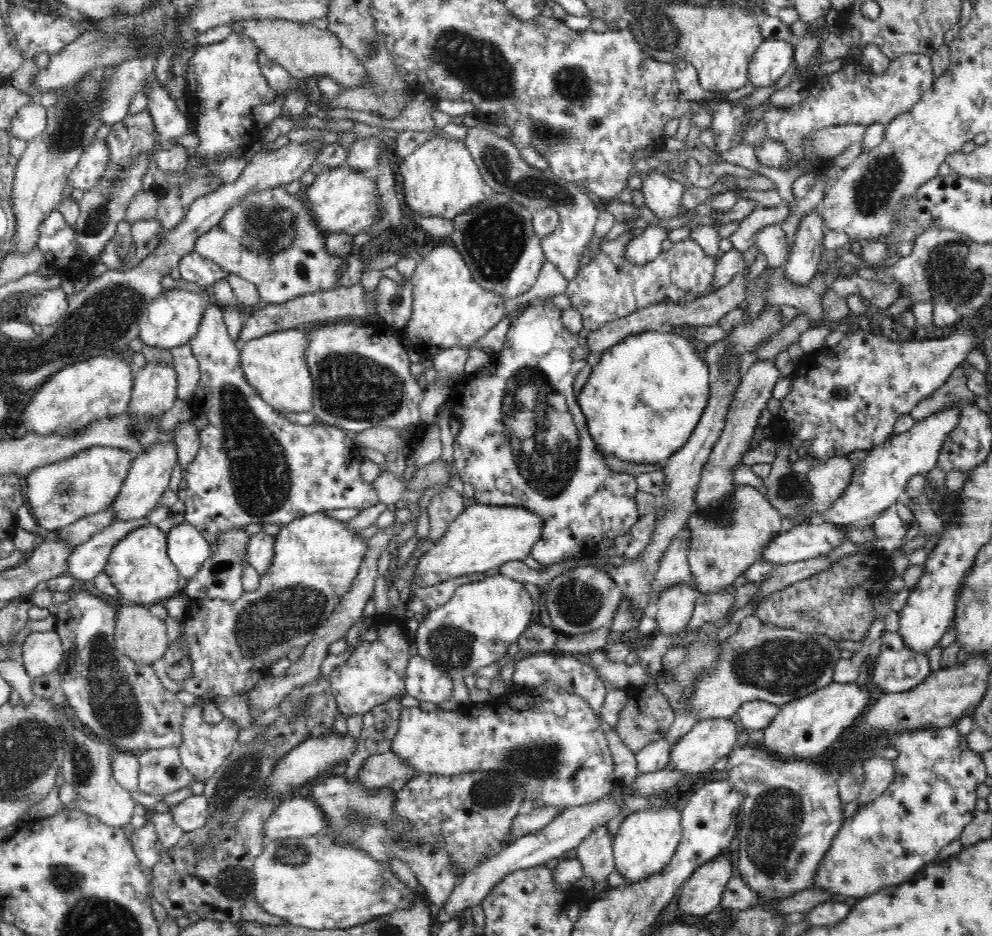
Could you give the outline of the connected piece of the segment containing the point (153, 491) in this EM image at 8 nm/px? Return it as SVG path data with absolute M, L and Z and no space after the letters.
M154 444L152 450L146 454L134 456L128 477L120 488L116 501L108 508L113 514L113 524L116 522L134 522L140 518L146 518L154 508L160 504L160 500L170 484L170 477L176 461L178 461L176 445L170 444L166 447Z

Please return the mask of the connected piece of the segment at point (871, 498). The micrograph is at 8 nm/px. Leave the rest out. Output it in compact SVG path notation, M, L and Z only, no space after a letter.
M958 402L939 413L932 413L922 422L917 422L909 431L902 434L893 433L886 442L874 447L864 460L858 461L860 464L856 466L850 486L828 510L824 510L822 521L846 527L856 521L872 519L895 505L905 492L908 480L912 476L931 473L937 466L942 442L946 440L948 432L956 428L962 408L963 403Z

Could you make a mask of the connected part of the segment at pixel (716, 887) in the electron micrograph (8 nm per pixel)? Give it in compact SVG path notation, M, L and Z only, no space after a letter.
M726 851L698 866L680 888L680 910L700 916L721 906L721 896L732 878L733 868Z

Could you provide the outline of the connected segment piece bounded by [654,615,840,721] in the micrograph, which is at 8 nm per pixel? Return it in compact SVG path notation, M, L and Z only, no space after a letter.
M754 615L745 616L738 625L736 633L728 636L723 641L718 641L718 654L716 662L700 670L698 676L694 678L690 686L690 694L687 694L685 688L679 685L679 680L673 674L659 676L654 684L658 691L666 697L668 705L672 707L675 716L678 713L692 713L698 720L708 720L715 718L730 718L738 712L744 702L751 700L764 700L770 704L780 707L783 704L804 698L807 694L814 692L832 682L834 666L839 659L838 641L828 639L824 635L802 634L794 629L784 627L773 627L759 621Z

